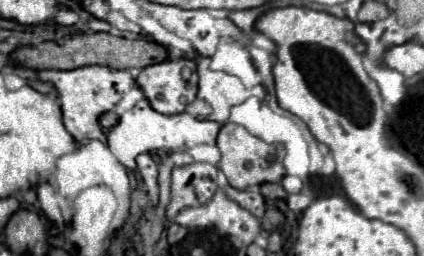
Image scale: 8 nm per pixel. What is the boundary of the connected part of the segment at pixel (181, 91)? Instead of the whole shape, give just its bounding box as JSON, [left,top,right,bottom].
[136,59,198,115]

